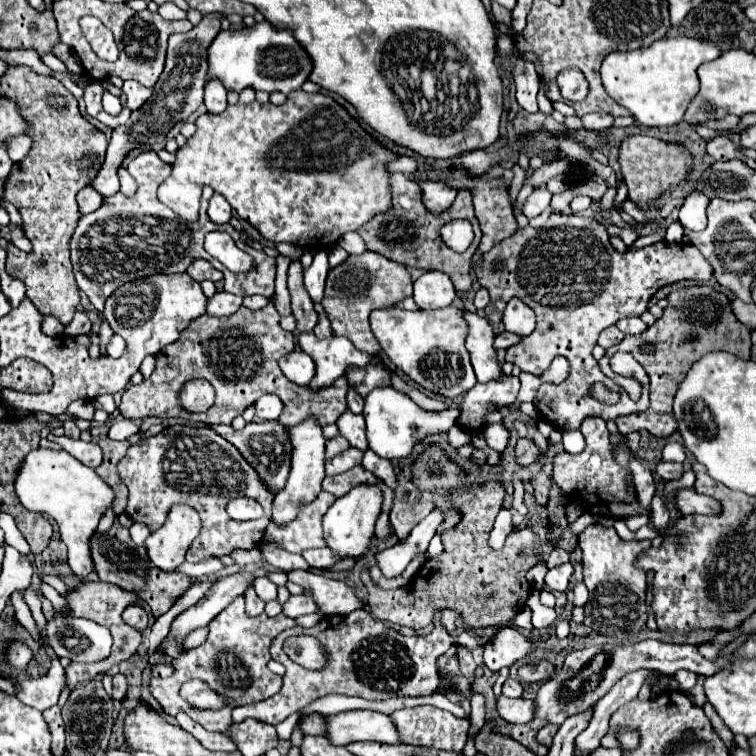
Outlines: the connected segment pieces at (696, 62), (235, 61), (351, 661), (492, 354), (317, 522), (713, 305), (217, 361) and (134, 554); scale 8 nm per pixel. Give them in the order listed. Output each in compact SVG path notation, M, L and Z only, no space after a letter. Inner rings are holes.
M688 36L660 38L648 48L632 52L612 52L604 58L600 74L604 88L612 100L628 108L638 124L647 127L667 127L678 124L692 96L698 92L696 68L720 56L714 44Z
M268 20L256 22L252 28L240 28L240 30L222 30L216 40L210 44L208 48L208 76L210 78L220 78L224 80L224 86L230 90L242 90L246 86L252 86L254 90L266 90L266 92L274 92L280 90L284 94L290 94L294 90L300 90L302 84L308 80L310 72L312 72L312 58L310 54L304 50L302 44L298 44L298 40L294 38L294 32L290 28L278 28L268 24Z
M360 608L350 612L348 616L326 616L312 628L284 630L280 636L276 636L276 642L272 642L270 648L272 658L286 666L280 692L262 702L236 706L232 710L232 720L240 722L242 718L252 716L256 720L264 720L276 726L290 714L306 708L310 702L328 694L360 696L366 700L386 700L392 696L428 696L432 694L432 688L436 688L438 680L436 658L454 644L454 636L448 634L442 624L442 610L434 614L432 624L434 628L430 634L402 636L400 632L396 632L382 620L372 618L364 608ZM296 634L308 634L320 640L326 656L326 668L306 670L304 666L288 658L288 654L284 652L284 642Z
M468 310L462 312L462 318L468 324L466 350L470 352L478 382L488 382L488 380L498 378L502 370L496 364L496 350L492 346L492 338L494 338L492 324L480 314L468 312Z
M320 492L312 504L300 510L296 520L288 524L276 524L274 520L270 520L258 548L262 550L272 544L292 554L302 554L308 548L324 548L326 540L322 532L322 516L334 500L336 498L332 494Z
M696 284L696 286L684 286L668 294L666 300L670 306L664 308L664 314L652 326L648 326L648 330L636 336L628 334L620 344L616 344L616 352L620 350L630 352L644 366L644 370L652 380L652 404L648 412L624 416L624 418L620 416L620 420L616 420L618 430L624 436L646 428L652 436L660 438L660 436L670 436L676 430L676 420L672 416L672 398L676 394L680 380L684 378L684 374L688 372L690 364L694 364L696 358L700 360L700 356L712 350L724 350L724 352L732 352L738 358L750 358L750 346L752 346L750 330L734 316L732 300L724 292L704 284ZM642 342L656 344L656 352L652 356L644 356L640 352Z
M270 298L270 302L260 310L248 310L246 306L240 306L236 314L228 318L214 318L206 314L194 318L180 332L180 338L176 342L164 346L156 354L156 368L152 376L136 386L130 384L124 390L118 410L128 420L158 416L194 420L210 426L230 424L236 416L242 414L246 406L254 404L260 396L272 392L284 400L284 414L280 416L280 422L284 426L296 426L308 418L316 418L320 426L336 422L338 416L348 408L346 378L342 376L336 380L336 384L324 386L316 392L312 392L310 386L298 386L290 382L278 366L278 358L284 356L284 340L294 340L294 334L286 332L280 326L280 314L276 312L274 298ZM192 378L204 378L216 390L216 402L204 414L188 412L180 406L180 390Z
M116 516L114 524L108 532L96 530L92 534L90 552L92 552L92 562L94 562L94 568L98 572L98 578L104 582L114 582L114 584L120 584L122 588L132 588L132 590L140 592L142 600L146 600L150 604L152 614L156 618L162 616L164 612L168 612L174 598L182 596L194 582L194 578L188 578L184 574L176 574L176 572L166 574L166 572L156 570L156 566L146 556L146 548L132 544L132 540L128 536L128 528L124 528L118 522L118 516Z

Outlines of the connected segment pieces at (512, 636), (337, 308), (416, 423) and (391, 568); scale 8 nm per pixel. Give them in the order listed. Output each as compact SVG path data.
M496 628L492 640L484 644L484 664L496 672L504 666L512 666L516 660L530 652L530 642L516 628Z
M366 250L360 256L350 256L346 264L340 264L340 268L328 272L322 306L328 312L334 336L346 336L358 350L376 356L380 352L380 344L374 338L368 324L370 312L376 308L394 306L398 300L410 294L412 294L412 280L408 270L402 264L396 264L376 252Z
M392 386L384 388L374 388L366 396L364 404L364 418L366 418L366 436L368 436L368 446L382 458L404 458L412 454L412 446L422 440L424 436L432 432L442 432L450 430L452 424L461 416L461 411L457 409L447 409L444 412L426 412L418 404L414 404L406 394L394 390Z
M438 510L430 512L426 520L422 520L408 536L408 540L398 542L382 552L376 552L376 564L386 578L398 578L410 560L420 558L428 548L428 542L436 534L436 526L442 522L442 514Z

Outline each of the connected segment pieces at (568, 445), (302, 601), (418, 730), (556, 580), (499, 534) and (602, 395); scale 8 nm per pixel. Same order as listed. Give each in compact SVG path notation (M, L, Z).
M564 430L562 438L564 450L570 454L580 454L586 448L586 440L580 430Z
M290 596L290 600L282 606L282 612L292 618L298 618L302 614L310 614L316 610L318 610L318 606L312 596Z
M436 706L402 708L392 714L392 720L396 720L396 726L400 728L400 742L414 744L414 746L428 746L436 750L454 750L454 752L462 752L468 736L468 726L470 726L466 718L458 718L452 712L440 710Z
M566 562L562 566L556 566L556 568L548 570L548 574L546 574L546 586L550 590L556 590L556 592L566 592L572 574L574 574L574 566L570 562Z
M502 508L494 522L494 528L490 532L490 546L496 550L502 548L508 532L512 532L512 512L508 508Z
M595 383L590 389L591 395L598 401L609 405L616 404L620 399L620 394L608 390L602 383Z

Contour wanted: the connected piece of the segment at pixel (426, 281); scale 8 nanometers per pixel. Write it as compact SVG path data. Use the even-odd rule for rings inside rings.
M428 270L414 282L414 300L422 310L446 308L456 298L456 288L446 272Z

